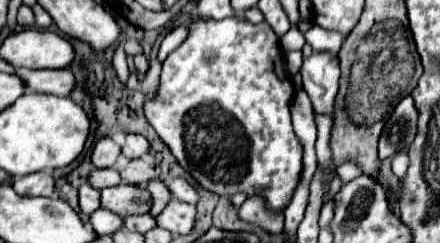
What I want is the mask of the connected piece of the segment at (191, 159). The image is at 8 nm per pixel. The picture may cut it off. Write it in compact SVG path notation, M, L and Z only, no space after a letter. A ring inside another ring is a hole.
M237 16L219 22L195 22L187 40L163 62L155 96L143 102L147 122L169 146L181 168L203 188L219 196L233 196L235 192L261 194L273 210L283 210L291 202L303 168L303 148L293 132L289 112L295 88L287 78L281 56L279 38L267 22L251 24Z

